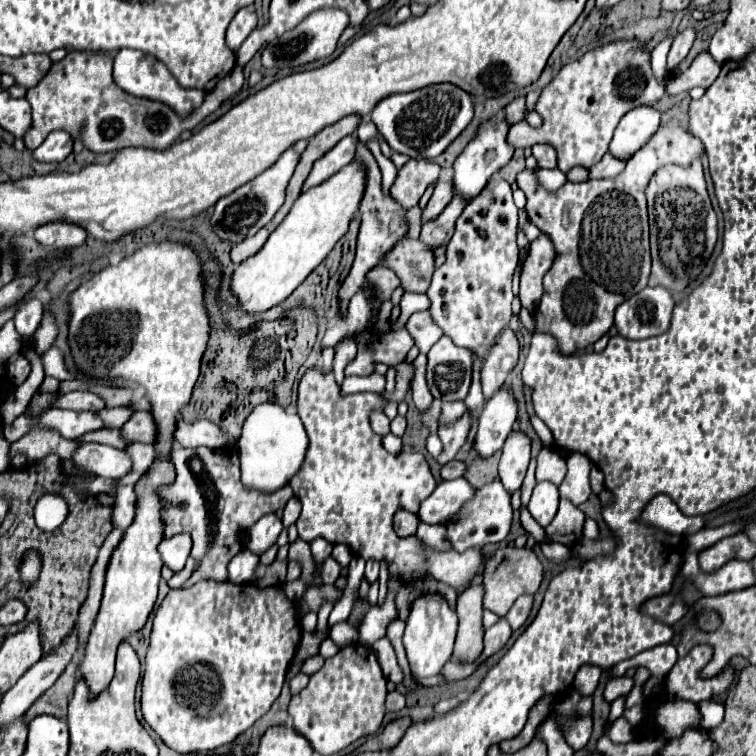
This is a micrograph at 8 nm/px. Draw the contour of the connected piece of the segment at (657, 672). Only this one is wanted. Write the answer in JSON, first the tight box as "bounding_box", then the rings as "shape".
{"bounding_box":[612,644,678,676],"shape":[[[660,644],[660,646],[648,648],[648,650],[632,656],[632,658],[616,664],[612,668],[612,676],[624,676],[626,670],[630,667],[638,668],[638,664],[648,668],[652,676],[666,676],[672,670],[672,666],[676,664],[676,660],[678,660],[676,648],[672,644]]]}

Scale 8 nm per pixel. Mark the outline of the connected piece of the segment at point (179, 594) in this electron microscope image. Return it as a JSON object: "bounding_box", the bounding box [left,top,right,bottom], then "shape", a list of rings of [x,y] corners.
{"bounding_box":[140,580,302,754],"shape":[[[202,580],[200,584],[194,584],[188,588],[172,588],[162,600],[160,608],[156,610],[152,632],[150,632],[150,644],[146,652],[146,670],[142,676],[142,700],[140,700],[144,720],[162,738],[166,746],[170,746],[172,750],[180,754],[196,752],[196,750],[214,750],[222,744],[232,742],[238,734],[248,730],[260,716],[264,716],[268,708],[272,706],[272,702],[280,696],[284,676],[296,656],[296,648],[300,646],[300,640],[302,640],[302,626],[300,626],[298,606],[294,600],[286,596],[280,584],[258,588],[256,584],[234,584],[230,580],[224,580],[224,584],[216,584],[216,580]]]}

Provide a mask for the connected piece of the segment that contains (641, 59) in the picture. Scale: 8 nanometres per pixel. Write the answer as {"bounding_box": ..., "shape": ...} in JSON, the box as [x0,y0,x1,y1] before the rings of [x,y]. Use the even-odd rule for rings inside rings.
{"bounding_box":[508,42,664,174],"shape":[[[612,42],[606,46],[600,46],[592,52],[586,52],[580,60],[574,60],[566,64],[560,74],[542,90],[538,102],[536,102],[536,112],[540,112],[544,124],[542,128],[532,128],[524,120],[514,124],[508,130],[508,144],[512,148],[530,148],[534,144],[550,144],[558,152],[558,168],[566,174],[574,166],[584,166],[590,168],[600,158],[606,154],[608,144],[612,140],[614,128],[618,126],[620,118],[640,106],[640,104],[656,104],[664,94],[664,84],[660,84],[650,70],[650,56],[642,50],[640,44],[636,42]]]}

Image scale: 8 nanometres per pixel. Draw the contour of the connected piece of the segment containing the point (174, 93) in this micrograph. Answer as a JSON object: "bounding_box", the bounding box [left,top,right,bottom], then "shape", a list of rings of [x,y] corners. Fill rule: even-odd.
{"bounding_box":[114,48,202,118],"shape":[[[124,48],[116,54],[114,58],[114,82],[128,94],[132,96],[138,96],[138,98],[148,98],[148,100],[158,100],[162,104],[168,104],[170,108],[174,108],[174,112],[178,112],[182,118],[190,116],[190,112],[194,112],[196,108],[200,108],[202,104],[202,90],[184,90],[172,76],[170,72],[166,70],[166,66],[140,52],[140,50],[130,50],[130,48]]]}

